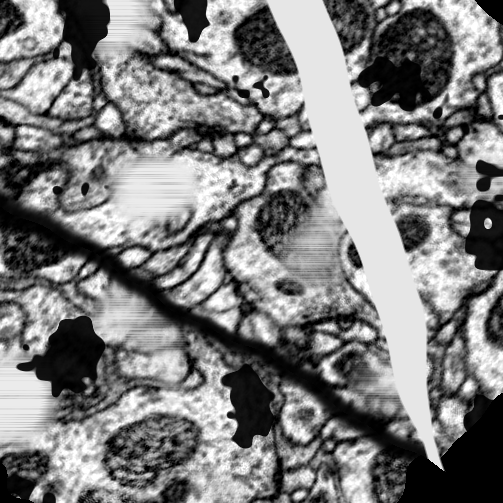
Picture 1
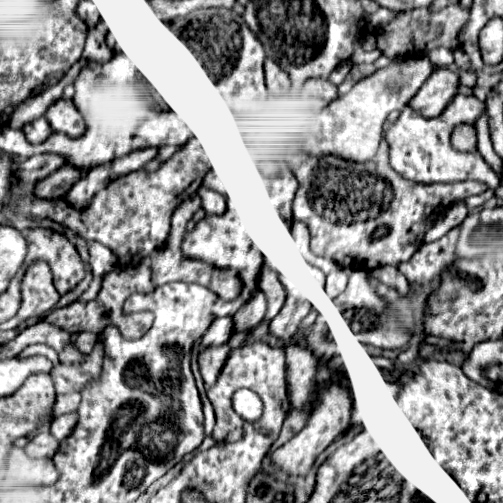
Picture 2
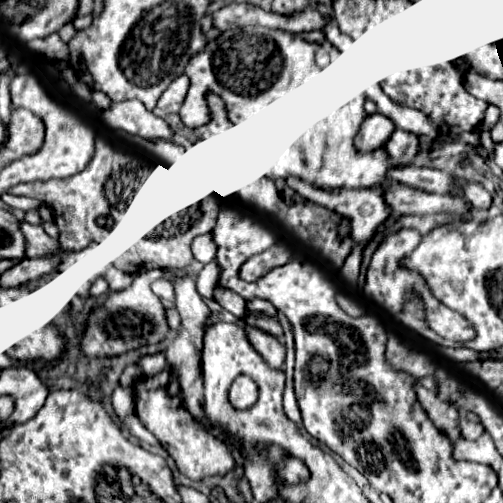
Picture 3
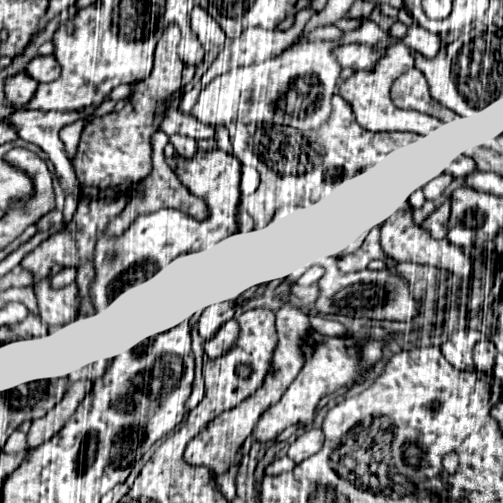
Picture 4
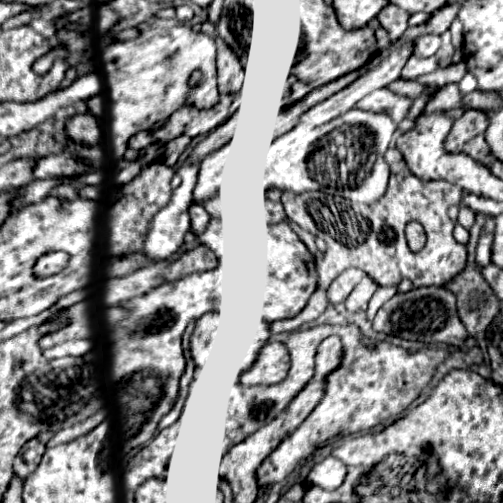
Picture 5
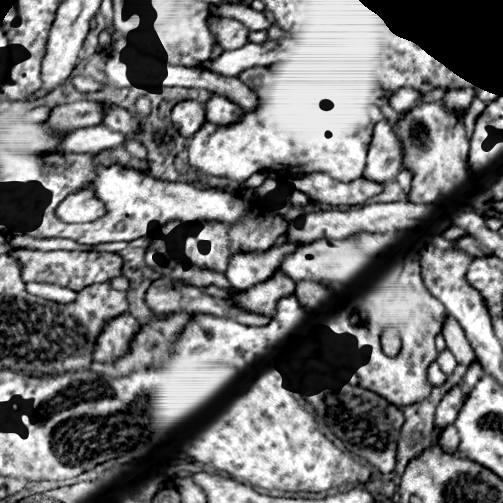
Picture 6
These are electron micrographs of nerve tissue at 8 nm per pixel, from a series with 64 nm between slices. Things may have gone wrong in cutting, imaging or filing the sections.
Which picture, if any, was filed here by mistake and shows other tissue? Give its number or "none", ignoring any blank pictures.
none

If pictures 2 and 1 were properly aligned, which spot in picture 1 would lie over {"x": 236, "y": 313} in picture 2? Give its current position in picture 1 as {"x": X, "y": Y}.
{"x": 157, "y": 256}

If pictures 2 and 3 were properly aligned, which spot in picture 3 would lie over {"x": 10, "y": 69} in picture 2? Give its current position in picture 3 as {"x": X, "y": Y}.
{"x": 439, "y": 83}

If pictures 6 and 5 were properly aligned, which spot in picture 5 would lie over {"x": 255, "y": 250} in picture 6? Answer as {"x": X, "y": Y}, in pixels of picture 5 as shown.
{"x": 161, "y": 209}

